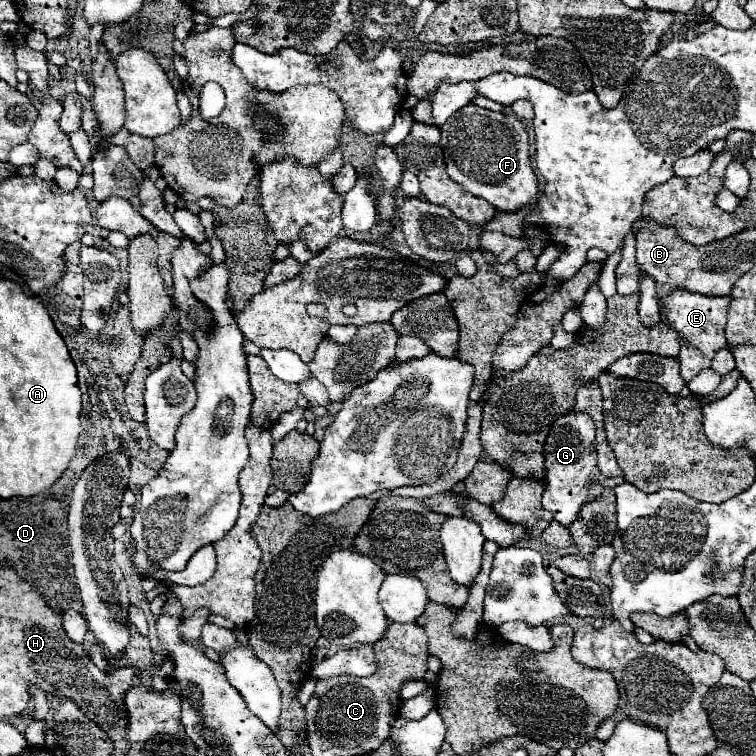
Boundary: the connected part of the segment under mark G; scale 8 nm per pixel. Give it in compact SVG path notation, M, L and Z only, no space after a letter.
M571 411L561 415L551 433L545 439L545 493L543 493L543 509L553 513L555 521L563 527L569 527L579 515L581 507L589 501L595 501L607 487L615 489L625 479L623 477L605 477L597 469L597 449L595 449L595 423L591 415L583 411Z

